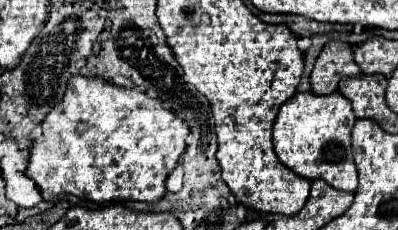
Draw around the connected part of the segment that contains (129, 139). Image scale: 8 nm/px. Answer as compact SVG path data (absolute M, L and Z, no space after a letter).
M74 76L64 92L64 98L58 106L54 106L50 110L50 114L44 118L42 122L42 136L38 140L32 142L30 146L30 160L28 160L28 168L26 168L26 176L32 178L36 182L36 186L40 188L44 200L54 200L58 194L66 192L66 194L74 194L80 199L90 198L94 202L114 202L114 200L140 200L140 202L158 202L166 188L164 182L168 178L168 174L174 170L174 166L178 164L180 154L184 152L184 140L188 136L188 126L182 118L178 118L176 114L172 114L170 110L166 110L162 106L162 102L158 98L150 98L146 92L138 90L138 88L120 88L110 84L108 80L100 78L100 76Z

